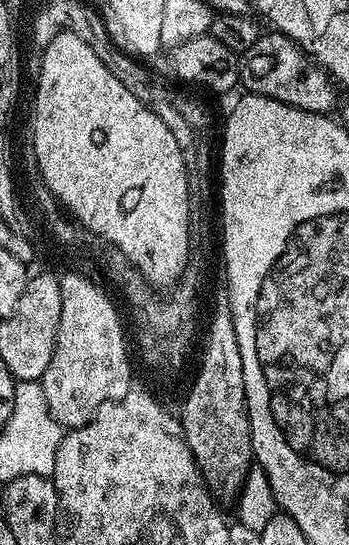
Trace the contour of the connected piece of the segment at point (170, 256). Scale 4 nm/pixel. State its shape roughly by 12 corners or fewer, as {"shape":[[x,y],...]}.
{"shape":[[77,38],[42,49],[48,189],[159,290],[191,256],[173,130]]}

